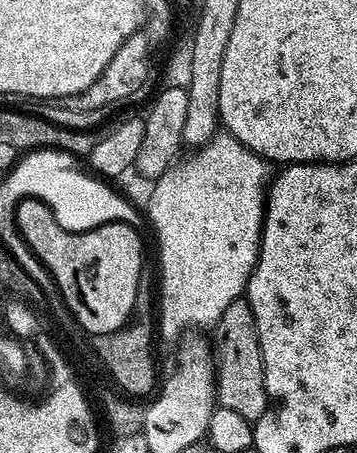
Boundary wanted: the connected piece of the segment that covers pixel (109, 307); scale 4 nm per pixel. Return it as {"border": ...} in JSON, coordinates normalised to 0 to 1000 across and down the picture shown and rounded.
{"border":[[[70,435],[50,453],[50,464],[45,466],[45,492],[50,494],[56,519],[73,532],[76,545],[118,574],[120,596],[151,609],[151,627],[160,645],[165,649],[174,645],[174,649],[168,649],[171,662],[179,664],[182,673],[199,682],[202,691],[218,698],[224,709],[241,715],[258,731],[305,731],[317,717],[331,717],[331,706],[342,700],[364,706],[367,673],[381,664],[384,618],[392,616],[392,603],[403,592],[403,578],[398,578],[398,532],[387,525],[384,510],[375,508],[378,499],[347,488],[300,486],[294,492],[275,492],[286,497],[269,499],[266,506],[230,506],[216,514],[207,506],[182,506],[182,501],[162,490],[160,475],[151,472],[123,446],[126,442],[101,435]]]}

